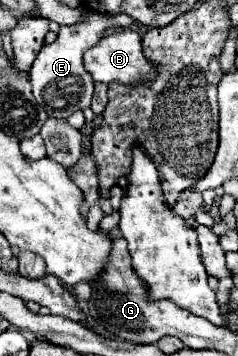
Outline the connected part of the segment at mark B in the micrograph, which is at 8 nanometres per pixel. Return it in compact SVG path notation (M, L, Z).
M121 30L115 34L105 36L95 48L85 52L85 68L93 74L97 82L119 82L127 86L139 86L139 84L149 84L157 76L155 64L147 62L147 56L143 56L141 48L141 36L135 30Z

